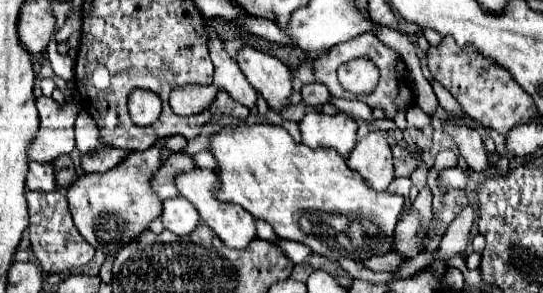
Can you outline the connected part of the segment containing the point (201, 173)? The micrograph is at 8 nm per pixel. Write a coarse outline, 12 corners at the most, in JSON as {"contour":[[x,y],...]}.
{"contour":[[212,169],[174,175],[200,219],[228,245],[256,237],[254,217],[212,195]]}

